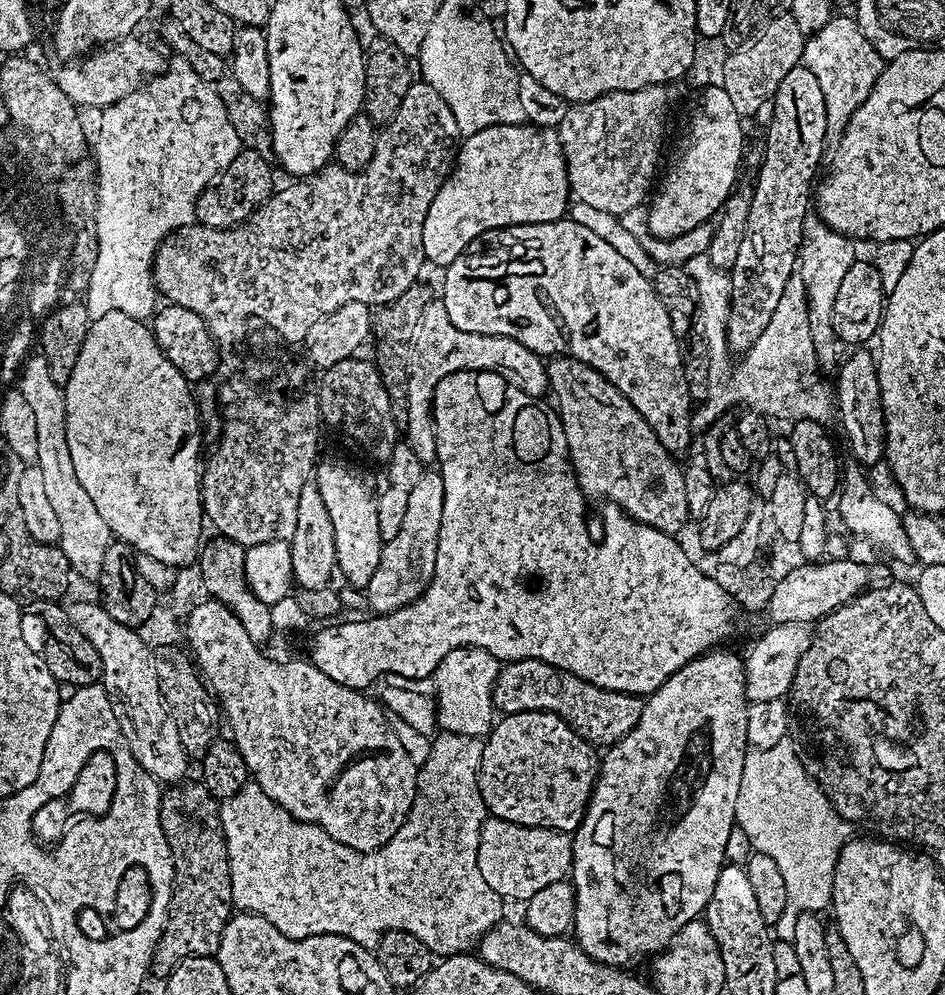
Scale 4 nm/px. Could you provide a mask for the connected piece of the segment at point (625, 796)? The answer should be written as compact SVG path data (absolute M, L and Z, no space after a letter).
M713 650L711 652L704 653L703 656L699 656L696 660L691 660L688 665L682 670L675 672L669 680L658 689L657 692L651 693L644 700L644 709L642 710L642 718L638 718L638 726L634 726L634 730L630 730L630 734L626 734L626 738L622 738L616 744L611 745L607 749L608 752L598 764L598 771L596 774L596 783L592 785L592 797L588 799L588 808L584 811L584 817L582 822L576 827L575 833L572 836L572 866L570 869L570 883L573 888L573 894L576 900L576 909L570 917L570 928L574 935L575 943L579 945L580 949L589 956L592 960L598 960L601 962L615 961L616 952L620 956L644 956L647 952L651 954L660 954L665 951L671 945L672 941L676 939L678 933L680 933L691 920L697 919L707 909L708 903L712 900L714 894L714 882L718 882L718 874L724 869L726 859L725 856L726 846L728 845L728 839L730 838L730 832L733 825L736 824L736 803L738 802L738 790L740 789L740 783L742 782L742 770L744 769L744 758L749 751L750 745L747 740L747 716L748 707L750 701L748 695L744 692L744 661L738 655L735 656L732 652L720 652L724 650Z

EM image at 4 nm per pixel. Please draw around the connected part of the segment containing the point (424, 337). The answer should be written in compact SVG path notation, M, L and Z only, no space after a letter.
M434 298L426 310L422 310L422 318L418 318L414 326L414 334L408 343L408 381L406 382L406 398L408 399L408 418L402 424L402 436L408 444L414 457L423 466L432 466L437 463L436 454L436 422L432 419L432 399L434 390L442 378L446 378L455 372L465 370L477 370L476 368L489 368L492 372L509 372L513 381L519 382L523 387L537 398L543 397L549 391L548 369L545 357L540 357L535 352L535 347L518 342L514 338L505 336L491 336L490 334L470 334L466 330L458 330L454 322L450 322L450 314L446 314L446 306L443 299Z

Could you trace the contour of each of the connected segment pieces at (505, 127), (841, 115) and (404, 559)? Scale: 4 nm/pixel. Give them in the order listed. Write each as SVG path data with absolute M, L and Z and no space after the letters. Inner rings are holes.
M495 124L489 128L484 128L480 132L475 132L473 136L467 137L459 145L453 170L448 175L448 180L442 186L442 190L438 190L434 202L431 202L430 214L426 214L426 222L422 226L422 250L424 251L424 259L429 265L437 264L437 269L443 270L448 267L450 262L454 262L454 258L458 258L458 254L464 252L467 244L474 238L478 238L483 232L489 232L495 228L508 228L511 224L541 224L542 222L563 220L569 208L570 189L568 187L568 167L560 149L559 135L551 128L538 128L525 126L524 124Z
M833 15L826 26L822 26L822 30L811 33L805 39L802 64L810 70L810 74L814 74L814 78L818 78L822 98L826 98L826 126L829 133L843 132L854 110L858 110L858 106L866 102L870 90L874 90L874 82L878 82L885 63L884 57L874 50L851 15Z
M424 470L416 483L408 489L406 515L398 535L383 541L381 557L374 576L366 587L367 607L383 614L413 604L430 586L434 578L434 562L438 554L438 538L442 530L444 483L439 471Z

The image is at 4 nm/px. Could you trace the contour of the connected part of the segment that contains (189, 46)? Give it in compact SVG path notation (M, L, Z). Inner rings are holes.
M171 18L165 19L165 24L161 26L160 32L164 35L165 42L178 55L188 56L187 63L207 84L212 85L214 94L218 94L218 98L230 118L230 126L234 126L234 134L238 134L241 145L261 154L271 153L272 137L265 105L261 101L255 100L242 88L242 83L232 76L225 61L219 56L211 56L209 52L203 52L201 48L197 48L193 40L182 30L182 26L175 24Z

